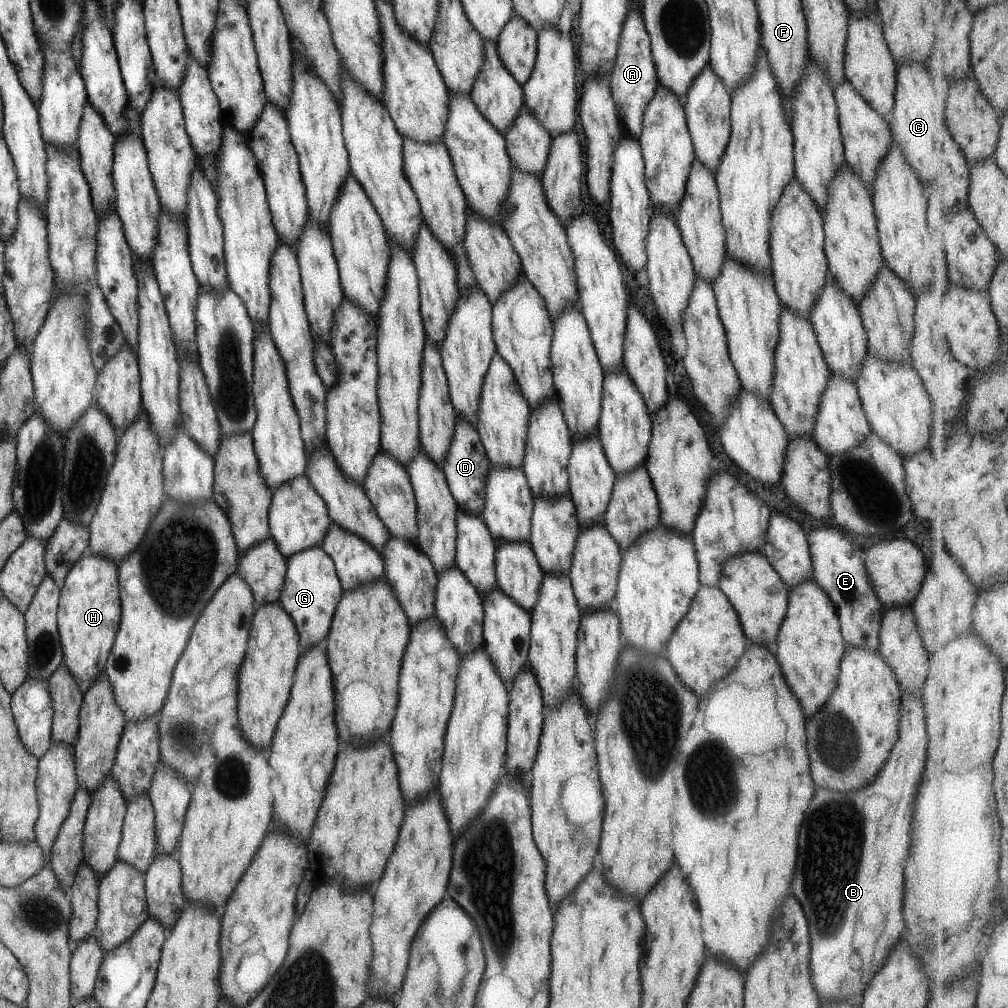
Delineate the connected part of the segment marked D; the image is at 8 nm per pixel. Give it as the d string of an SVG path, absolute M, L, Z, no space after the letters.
M457 412L453 423L448 450L442 459L440 470L443 472L447 487L457 506L472 514L480 515L484 504L482 492L484 490L484 479L486 478L487 470L490 468L490 463L483 452L483 446L480 444L480 439L474 426Z

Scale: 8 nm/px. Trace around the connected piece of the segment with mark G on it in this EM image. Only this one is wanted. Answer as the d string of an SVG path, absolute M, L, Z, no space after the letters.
M319 544L297 551L285 560L286 574L277 602L294 623L301 649L308 649L327 634L337 602L342 594L341 584L334 563Z

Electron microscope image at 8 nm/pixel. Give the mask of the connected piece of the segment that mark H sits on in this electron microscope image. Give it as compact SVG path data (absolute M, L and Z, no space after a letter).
M97 554L81 555L59 585L56 625L65 670L84 691L104 672L105 661L120 621L117 565Z

